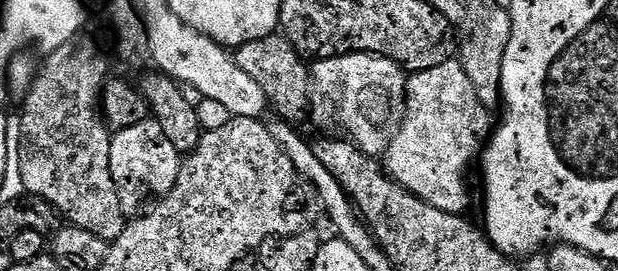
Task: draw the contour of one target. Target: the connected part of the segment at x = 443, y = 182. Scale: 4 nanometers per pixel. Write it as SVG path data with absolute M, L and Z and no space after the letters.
M444 60L437 68L414 71L407 78L401 121L387 146L386 173L425 204L433 204L441 212L466 215L471 206L467 169L474 158L476 161L481 146L479 133L487 126L483 114L485 108L458 60Z

